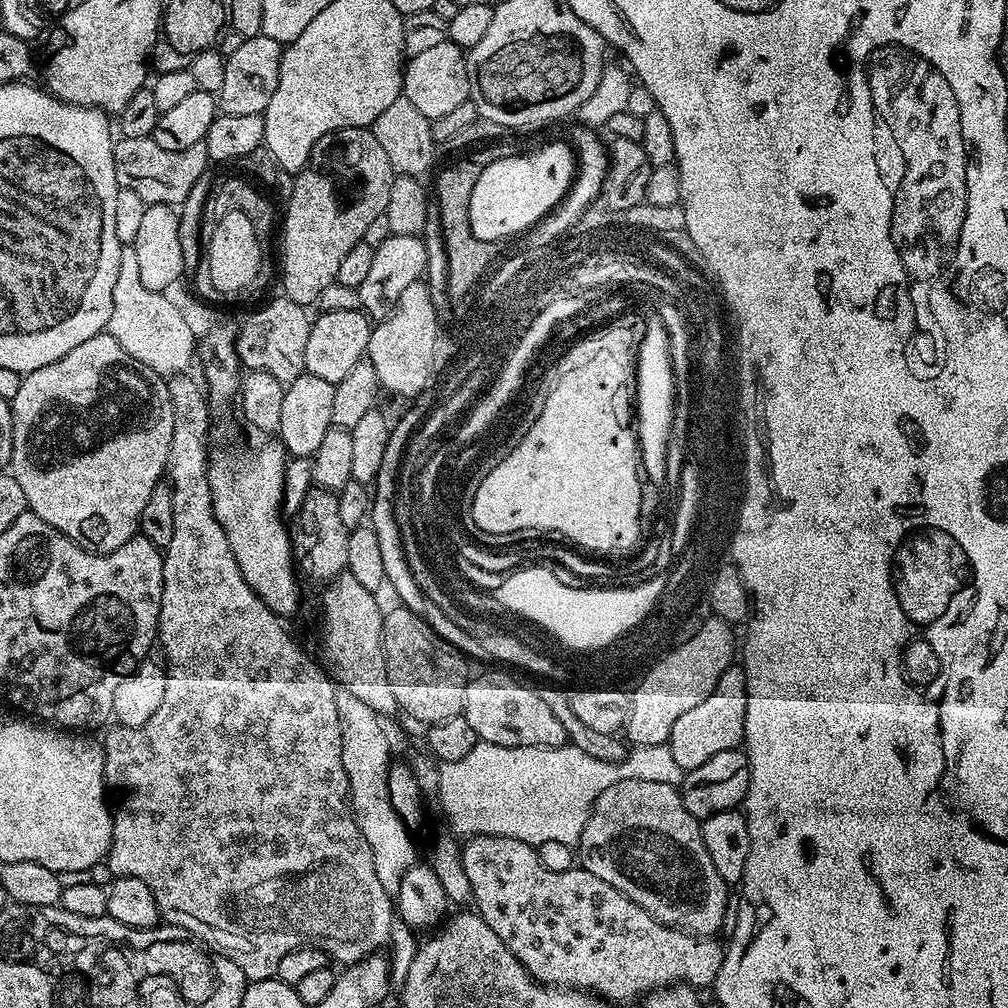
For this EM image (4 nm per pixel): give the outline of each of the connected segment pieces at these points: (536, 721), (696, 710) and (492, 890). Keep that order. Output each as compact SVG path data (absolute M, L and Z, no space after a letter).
M500 672L493 676L480 676L477 680L476 677L469 679L462 715L466 722L470 722L470 726L474 726L476 737L494 746L558 748L568 738L566 730L562 730L562 722L558 722L550 706L538 698L535 687L527 688L514 677L503 676Z
M734 662L718 678L718 686L698 706L694 706L682 718L678 718L674 730L670 730L667 746L670 754L674 754L674 762L682 766L685 772L702 766L702 762L710 762L714 754L722 754L731 748L739 749L744 743L744 727L746 726L746 674L739 663Z
M474 836L465 839L460 853L462 854L462 866L466 866L466 874L470 877L470 890L475 911L480 913L486 926L490 926L490 930L494 930L494 934L502 938L506 950L510 950L510 954L514 954L514 958L518 958L518 962L524 964L525 970L540 983L554 988L574 988L581 992L590 992L613 1005L626 1004L630 1000L637 1001L647 996L648 993L656 991L657 988L671 988L673 984L687 984L697 990L703 990L707 984L708 987L715 985L716 975L722 970L724 962L725 945L719 944L719 939L710 936L692 936L689 932L683 932L658 922L649 912L642 910L642 906L626 898L626 894L614 890L610 882L602 882L602 878L594 878L594 874L587 872L583 866L574 866L570 870L561 872L546 870L546 866L542 866L540 861L539 851L533 845L505 836Z

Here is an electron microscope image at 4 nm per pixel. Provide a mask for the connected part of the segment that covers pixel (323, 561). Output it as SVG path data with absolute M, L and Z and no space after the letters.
M312 486L306 494L296 515L298 528L293 529L293 559L299 573L312 580L330 582L337 578L347 567L347 543L349 529L340 517L338 497L319 486Z

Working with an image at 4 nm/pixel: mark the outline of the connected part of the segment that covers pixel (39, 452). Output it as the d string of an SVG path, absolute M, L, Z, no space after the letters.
M107 331L98 333L87 342L82 342L70 350L70 354L62 354L58 362L50 362L50 366L42 366L38 370L27 373L18 386L18 394L10 401L13 420L13 454L10 471L13 478L22 486L22 494L26 494L28 511L33 512L42 522L54 526L64 536L70 537L76 544L82 545L89 552L107 554L118 550L130 537L137 535L140 527L140 515L150 499L154 486L161 483L166 472L170 437L174 434L174 408L168 393L168 380L158 375L150 366L138 362L138 358L130 358L122 346Z

